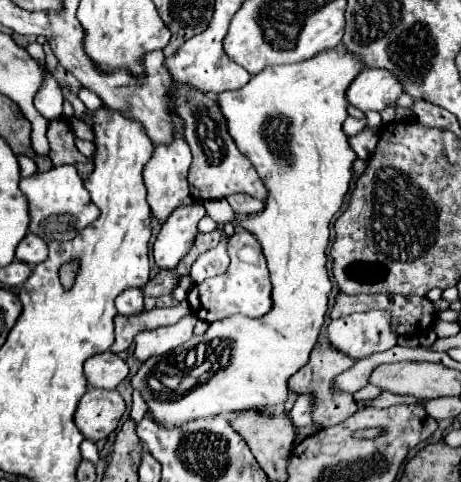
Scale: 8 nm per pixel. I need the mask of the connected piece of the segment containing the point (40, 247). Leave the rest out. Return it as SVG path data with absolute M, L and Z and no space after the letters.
M26 234L24 240L22 240L22 242L18 244L18 248L16 248L16 258L18 258L20 262L32 264L32 266L44 262L46 256L48 256L48 246L46 246L46 242L44 242L42 238L34 236L34 234Z

